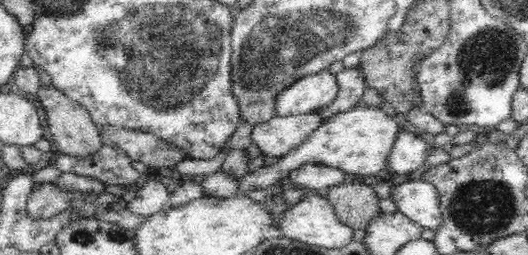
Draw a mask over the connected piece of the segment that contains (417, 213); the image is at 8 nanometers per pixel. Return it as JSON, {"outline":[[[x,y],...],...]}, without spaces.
{"outline":[[[411,180],[403,182],[397,186],[393,186],[391,196],[397,200],[397,206],[401,212],[407,214],[413,220],[421,223],[426,228],[438,230],[443,221],[445,221],[445,212],[443,212],[443,200],[441,200],[441,192],[437,185],[429,180]]]}

